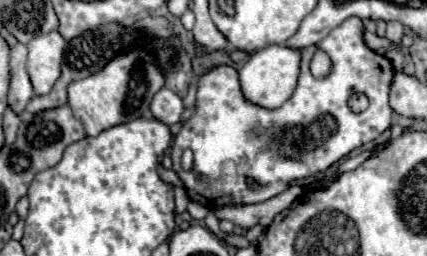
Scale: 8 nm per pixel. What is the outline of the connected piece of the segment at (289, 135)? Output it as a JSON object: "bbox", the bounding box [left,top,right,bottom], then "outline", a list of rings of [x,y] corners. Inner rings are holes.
{"bbox":[171,18,393,210],"outline":[[[347,18],[341,26],[333,28],[317,46],[307,46],[303,50],[303,58],[301,58],[299,86],[293,92],[293,96],[283,106],[279,106],[275,110],[251,104],[243,96],[241,86],[239,86],[239,76],[237,76],[237,70],[233,66],[215,66],[215,68],[207,70],[205,74],[201,74],[199,82],[197,82],[195,112],[181,126],[181,132],[177,134],[177,138],[173,140],[173,146],[171,146],[173,170],[183,180],[183,184],[187,188],[187,196],[191,200],[203,204],[209,210],[217,210],[221,206],[243,206],[243,204],[265,202],[265,200],[281,194],[289,186],[289,182],[325,172],[331,164],[335,164],[337,160],[347,156],[351,150],[355,150],[367,142],[377,140],[391,126],[391,118],[393,118],[393,110],[389,106],[389,88],[393,82],[393,64],[387,56],[373,52],[365,44],[363,32],[365,32],[365,26],[363,26],[361,18]],[[315,50],[327,52],[333,60],[333,70],[323,80],[313,78],[309,72],[309,62],[311,62]],[[355,92],[363,92],[369,98],[369,108],[361,114],[353,114],[347,108],[347,98]],[[259,132],[269,132],[273,138],[273,144],[267,144],[267,140],[259,140]],[[187,146],[193,150],[193,168],[191,170],[181,168],[181,152],[177,152],[177,148],[183,150]],[[227,160],[237,164],[237,176],[229,176],[229,174],[221,172],[221,164]],[[247,178],[255,180],[255,184],[259,188],[249,190]]]}

